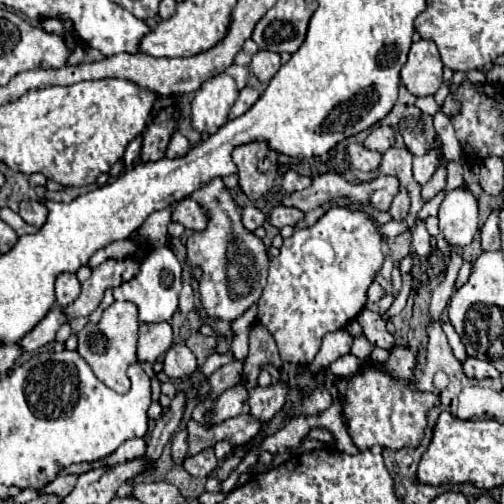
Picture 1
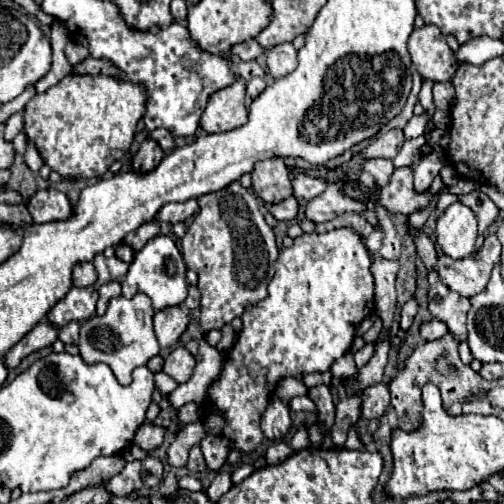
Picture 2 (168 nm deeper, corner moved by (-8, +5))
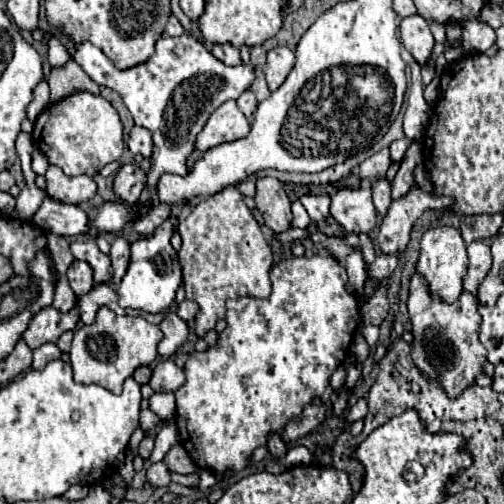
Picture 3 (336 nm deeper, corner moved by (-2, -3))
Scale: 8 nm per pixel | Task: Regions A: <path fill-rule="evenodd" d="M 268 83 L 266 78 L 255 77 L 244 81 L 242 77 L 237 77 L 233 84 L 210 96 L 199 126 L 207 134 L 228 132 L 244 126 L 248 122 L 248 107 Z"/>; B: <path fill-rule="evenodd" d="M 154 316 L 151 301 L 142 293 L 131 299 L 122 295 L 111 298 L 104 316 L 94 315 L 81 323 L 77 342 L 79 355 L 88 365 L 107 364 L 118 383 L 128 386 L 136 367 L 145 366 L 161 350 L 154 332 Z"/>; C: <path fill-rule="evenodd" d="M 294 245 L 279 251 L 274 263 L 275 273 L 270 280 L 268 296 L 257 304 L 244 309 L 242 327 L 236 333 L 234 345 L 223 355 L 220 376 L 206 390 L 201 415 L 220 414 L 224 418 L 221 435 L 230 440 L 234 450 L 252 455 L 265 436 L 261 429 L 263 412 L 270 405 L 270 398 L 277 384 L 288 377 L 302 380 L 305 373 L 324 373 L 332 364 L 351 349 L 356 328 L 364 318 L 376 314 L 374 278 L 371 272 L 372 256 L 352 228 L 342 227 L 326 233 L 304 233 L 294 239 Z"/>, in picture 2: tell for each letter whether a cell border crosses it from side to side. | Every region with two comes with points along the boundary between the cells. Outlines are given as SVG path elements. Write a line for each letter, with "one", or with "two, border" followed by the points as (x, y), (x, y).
A: two, border (246, 81), (244, 104), (247, 108)
B: one
C: one

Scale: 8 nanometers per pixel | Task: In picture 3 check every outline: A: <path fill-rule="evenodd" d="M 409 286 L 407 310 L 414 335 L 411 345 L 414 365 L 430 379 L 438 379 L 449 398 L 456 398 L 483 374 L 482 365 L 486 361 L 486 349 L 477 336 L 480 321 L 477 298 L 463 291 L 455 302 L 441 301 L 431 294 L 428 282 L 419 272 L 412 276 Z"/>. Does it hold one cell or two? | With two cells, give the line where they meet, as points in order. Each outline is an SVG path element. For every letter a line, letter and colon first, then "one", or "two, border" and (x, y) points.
A: one

